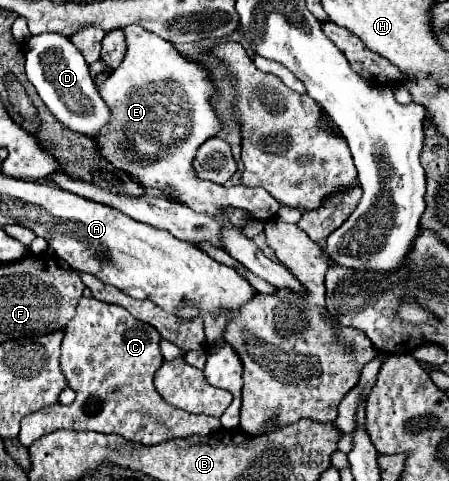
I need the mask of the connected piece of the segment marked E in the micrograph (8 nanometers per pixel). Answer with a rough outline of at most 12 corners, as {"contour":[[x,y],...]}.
{"contour":[[142,26],[98,86],[98,156],[194,212],[272,220],[264,188],[196,176],[222,128],[202,64]]}

